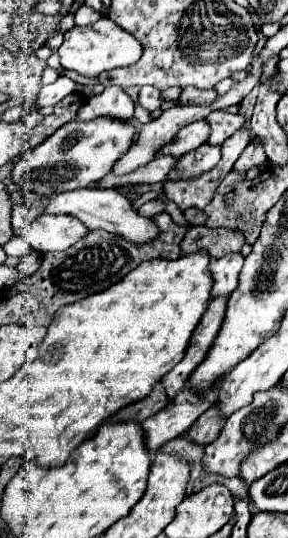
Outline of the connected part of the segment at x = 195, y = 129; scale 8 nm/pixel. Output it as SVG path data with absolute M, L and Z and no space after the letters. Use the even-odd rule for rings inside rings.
M201 119L201 121L193 121L189 125L185 125L183 129L179 129L179 133L173 137L173 141L169 145L165 145L161 149L161 153L169 153L169 155L183 155L189 153L193 149L197 149L199 145L203 145L209 137L209 121Z

